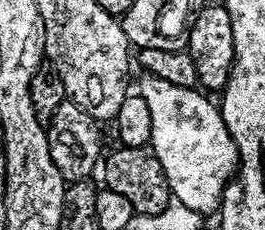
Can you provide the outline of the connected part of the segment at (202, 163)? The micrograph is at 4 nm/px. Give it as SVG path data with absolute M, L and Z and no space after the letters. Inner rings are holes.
M140 75L138 95L149 106L153 122L150 149L171 187L174 199L181 201L191 211L214 213L222 205L223 191L236 175L239 151L223 121L222 111L195 88L173 86L156 76Z

